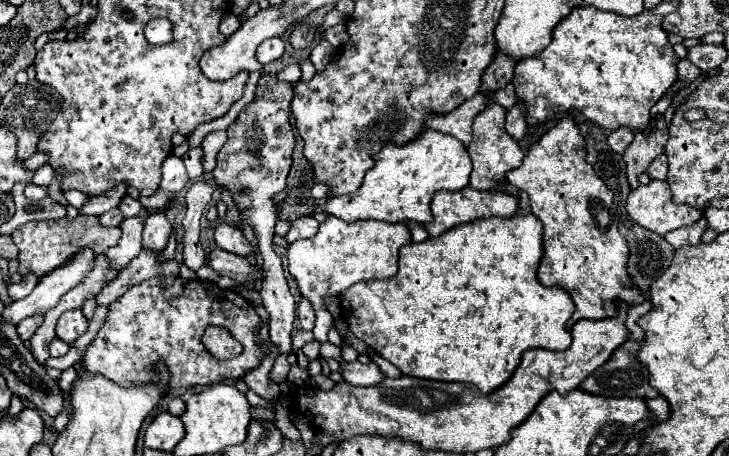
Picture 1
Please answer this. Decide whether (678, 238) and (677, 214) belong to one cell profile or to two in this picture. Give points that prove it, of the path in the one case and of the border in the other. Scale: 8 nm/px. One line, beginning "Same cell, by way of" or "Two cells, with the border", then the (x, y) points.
Two cells, with the border (664, 236), (672, 230), (695, 224), (703, 217)

